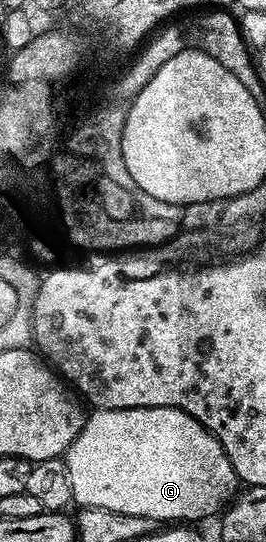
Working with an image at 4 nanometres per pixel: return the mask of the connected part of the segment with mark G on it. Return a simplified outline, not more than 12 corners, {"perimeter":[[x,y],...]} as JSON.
{"perimeter":[[175,407],[90,412],[72,500],[159,523],[220,514],[223,447]]}

